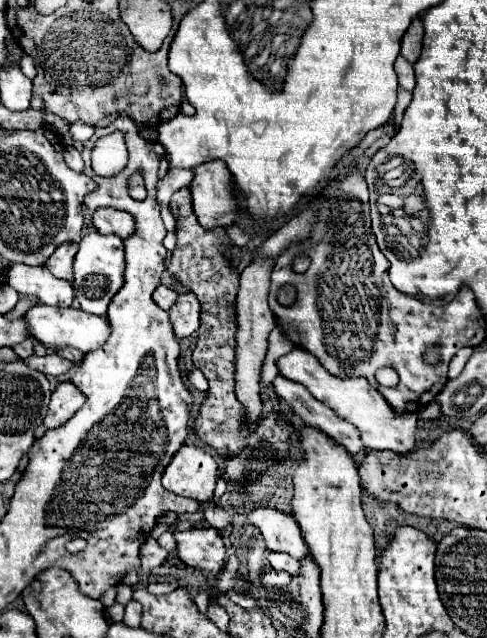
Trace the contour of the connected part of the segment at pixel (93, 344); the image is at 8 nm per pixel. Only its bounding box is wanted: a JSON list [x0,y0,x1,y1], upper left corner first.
[24,305,110,353]

